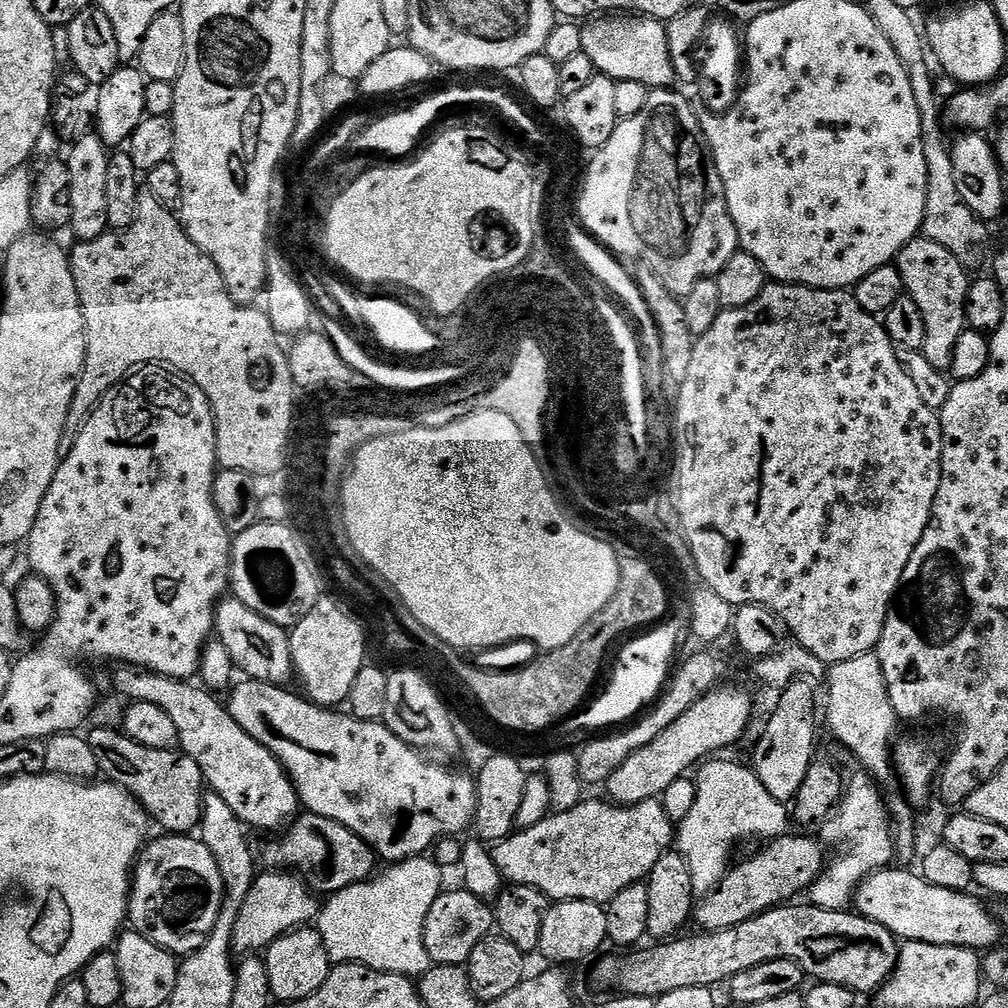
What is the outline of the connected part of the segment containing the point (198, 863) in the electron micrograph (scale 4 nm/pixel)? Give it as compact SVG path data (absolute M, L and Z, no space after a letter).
M160 834L160 837L149 839L145 843L141 853L136 857L136 867L131 873L132 892L128 895L128 919L131 931L142 934L142 938L150 938L150 942L154 942L154 946L162 946L167 952L172 953L177 958L183 958L191 954L194 950L198 950L206 942L206 938L213 929L214 922L218 920L221 903L224 901L224 887L222 886L222 876L218 870L218 864L214 862L214 854L210 854L210 850L201 840L192 834Z

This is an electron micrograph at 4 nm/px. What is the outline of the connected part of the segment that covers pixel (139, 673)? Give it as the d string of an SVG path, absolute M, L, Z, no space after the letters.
M120 666L115 670L117 672L112 676L111 687L131 702L151 702L153 706L159 706L161 710L166 710L166 714L170 714L170 719L178 730L179 751L185 752L190 758L194 758L194 762L198 762L198 770L202 770L205 785L218 793L225 800L226 806L230 806L230 810L234 810L234 814L238 814L238 818L249 829L283 829L301 811L302 805L299 796L296 795L296 788L284 773L284 767L280 765L278 758L274 758L274 754L270 754L270 750L266 750L262 742L254 742L254 738L250 738L250 734L246 734L246 730L242 730L238 722L234 722L227 707L221 701L219 704L216 701L219 699L207 688L196 682L175 680L143 668Z

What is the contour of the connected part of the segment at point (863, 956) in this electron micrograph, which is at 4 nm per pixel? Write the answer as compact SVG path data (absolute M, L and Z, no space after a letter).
M811 902L800 903L769 908L726 930L700 930L695 933L697 936L684 934L653 943L653 948L641 947L627 954L616 954L620 956L601 955L595 961L592 980L608 994L659 998L670 994L670 990L686 990L686 986L723 985L732 980L734 974L750 970L750 966L762 966L762 962L775 960L798 962L805 977L821 984L846 986L857 994L875 993L892 977L900 949L896 937L886 926L852 910L835 912L817 908Z

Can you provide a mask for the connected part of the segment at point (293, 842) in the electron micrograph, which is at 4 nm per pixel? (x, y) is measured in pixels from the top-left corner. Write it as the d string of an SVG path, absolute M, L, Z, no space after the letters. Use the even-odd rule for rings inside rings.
M311 814L297 815L279 833L279 836L280 840L272 840L265 846L264 856L262 852L263 863L265 860L268 863L265 865L269 869L291 872L301 877L304 883L317 894L331 894L343 888L348 888L352 884L359 884L369 879L377 871L378 857L371 846L362 838L358 838L358 834L354 834L346 826L342 826L330 818L322 818Z

